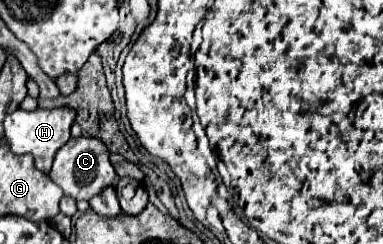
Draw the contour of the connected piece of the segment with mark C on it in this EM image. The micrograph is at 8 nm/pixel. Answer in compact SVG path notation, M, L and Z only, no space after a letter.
M80 136L80 138L70 138L68 144L64 144L54 158L52 170L50 170L50 178L52 182L56 182L62 192L66 196L72 196L74 200L90 200L92 196L96 196L98 192L102 192L102 188L106 186L114 186L118 176L108 160L108 152L106 146L92 136Z

